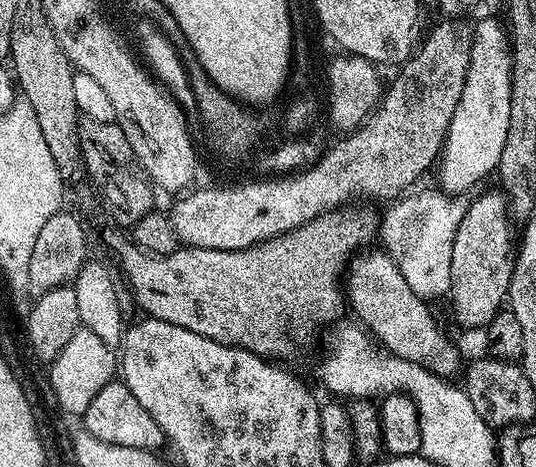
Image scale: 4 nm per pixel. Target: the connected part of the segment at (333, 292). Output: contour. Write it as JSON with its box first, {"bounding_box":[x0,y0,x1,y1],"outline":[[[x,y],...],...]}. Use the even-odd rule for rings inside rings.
{"bounding_box":[107,208,380,360],"outline":[[[355,208],[330,210],[328,214],[317,216],[313,220],[309,220],[296,227],[295,230],[278,234],[275,238],[266,238],[263,242],[258,242],[255,246],[249,246],[244,250],[206,250],[205,248],[189,246],[175,250],[171,254],[150,254],[147,250],[142,250],[137,243],[132,242],[130,237],[119,228],[114,228],[115,230],[108,232],[107,246],[119,257],[119,266],[123,269],[123,278],[131,285],[131,294],[135,297],[140,308],[143,309],[142,313],[146,317],[165,320],[169,324],[177,324],[177,328],[189,328],[189,332],[197,332],[197,336],[205,336],[209,340],[217,340],[226,346],[239,346],[243,350],[259,354],[262,358],[268,360],[283,360],[279,358],[289,357],[298,348],[298,339],[301,340],[307,333],[311,334],[314,332],[315,328],[311,321],[335,324],[342,319],[339,317],[342,316],[343,310],[345,314],[345,290],[341,283],[344,281],[345,271],[349,265],[349,256],[370,247],[380,233],[380,215],[378,213],[374,214],[371,210],[351,209]]]}

